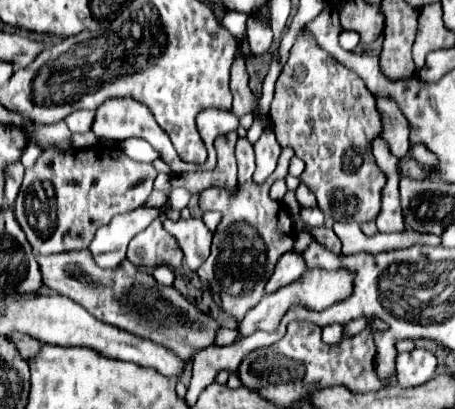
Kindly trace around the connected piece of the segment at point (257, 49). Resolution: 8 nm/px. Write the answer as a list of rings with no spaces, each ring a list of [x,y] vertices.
[[[252,16],[248,18],[248,24],[246,24],[246,36],[248,36],[248,44],[250,44],[250,50],[256,54],[256,56],[262,56],[264,52],[270,50],[272,46],[272,30],[270,28],[264,28],[260,22],[256,22]]]

